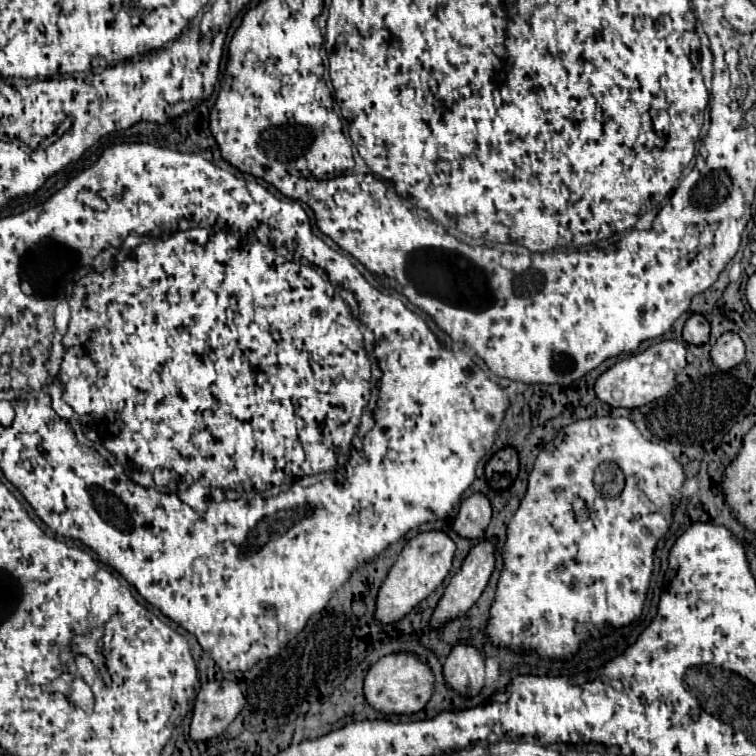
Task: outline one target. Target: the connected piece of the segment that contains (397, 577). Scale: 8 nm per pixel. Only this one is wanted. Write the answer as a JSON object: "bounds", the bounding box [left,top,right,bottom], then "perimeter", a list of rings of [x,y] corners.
{"bounds":[376,531,456,623],"perimeter":[[[422,531],[416,537],[412,537],[398,555],[394,567],[390,569],[386,583],[378,591],[376,617],[382,623],[394,623],[400,617],[404,617],[412,607],[416,607],[420,601],[424,601],[448,575],[454,551],[456,543],[444,531]]]}

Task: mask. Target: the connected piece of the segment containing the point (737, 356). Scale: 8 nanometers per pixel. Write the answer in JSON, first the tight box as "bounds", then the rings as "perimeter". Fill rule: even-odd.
{"bounds":[710,333,744,369],"perimeter":[[[724,333],[710,351],[718,369],[732,369],[744,359],[744,343],[736,333]]]}

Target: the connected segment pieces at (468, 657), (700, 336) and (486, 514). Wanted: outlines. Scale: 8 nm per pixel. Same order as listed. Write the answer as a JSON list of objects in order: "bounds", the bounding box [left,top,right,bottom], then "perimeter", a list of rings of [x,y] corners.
[{"bounds":[444,643,484,695],"perimeter":[[[458,643],[450,649],[444,663],[446,683],[460,695],[476,695],[484,685],[484,653],[470,645]]]},{"bounds":[684,315,710,345],"perimeter":[[[690,315],[684,325],[684,341],[692,345],[704,345],[710,339],[710,323],[704,315]]]},{"bounds":[454,493,492,539],"perimeter":[[[472,493],[462,501],[458,515],[454,519],[454,531],[466,539],[478,539],[484,535],[492,517],[490,501],[484,493]]]}]

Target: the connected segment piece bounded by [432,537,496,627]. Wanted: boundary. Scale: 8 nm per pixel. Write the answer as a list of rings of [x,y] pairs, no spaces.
[[[490,537],[490,539],[480,539],[480,541],[470,549],[470,553],[466,555],[460,571],[450,579],[450,583],[448,583],[448,587],[446,587],[446,591],[444,591],[440,603],[438,603],[436,611],[434,611],[432,627],[438,627],[438,625],[442,625],[442,623],[448,621],[448,619],[454,619],[454,617],[458,617],[458,615],[464,615],[464,613],[478,601],[478,597],[482,595],[482,591],[484,591],[484,587],[488,585],[490,575],[494,573],[494,567],[496,567],[496,555],[494,555],[494,551],[496,551],[496,539],[494,539],[494,537]]]

